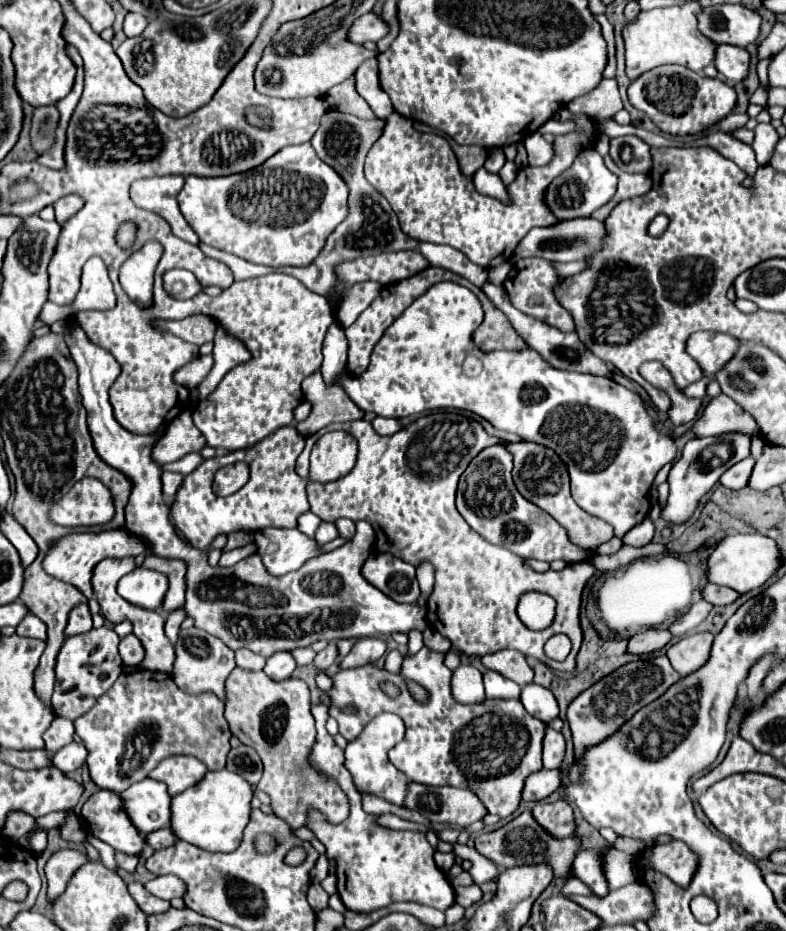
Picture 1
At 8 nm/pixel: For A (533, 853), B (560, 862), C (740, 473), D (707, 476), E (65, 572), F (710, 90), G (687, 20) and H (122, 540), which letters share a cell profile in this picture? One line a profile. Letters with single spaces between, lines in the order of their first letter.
A B
C
D
E H
F
G

